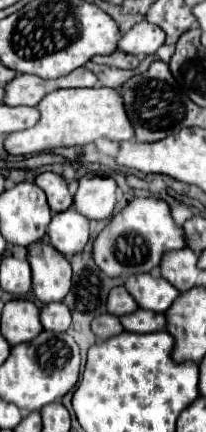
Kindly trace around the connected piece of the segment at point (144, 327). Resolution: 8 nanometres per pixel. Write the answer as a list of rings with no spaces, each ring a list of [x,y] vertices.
[[[137,309],[135,313],[123,315],[119,321],[127,331],[133,333],[153,333],[165,329],[165,317],[161,313],[145,311],[145,309]]]

